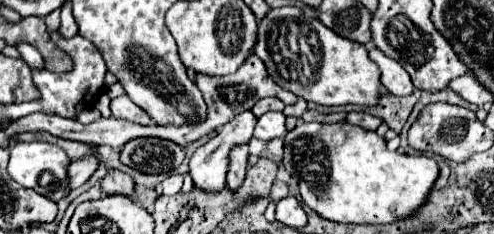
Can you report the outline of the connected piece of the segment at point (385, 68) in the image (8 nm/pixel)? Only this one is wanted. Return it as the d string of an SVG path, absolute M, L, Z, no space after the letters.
M373 47L369 51L369 59L373 63L377 63L379 73L381 73L381 83L389 93L393 93L393 95L409 95L413 91L413 85L411 85L411 79L407 77L407 71L395 59L379 53L377 47Z

